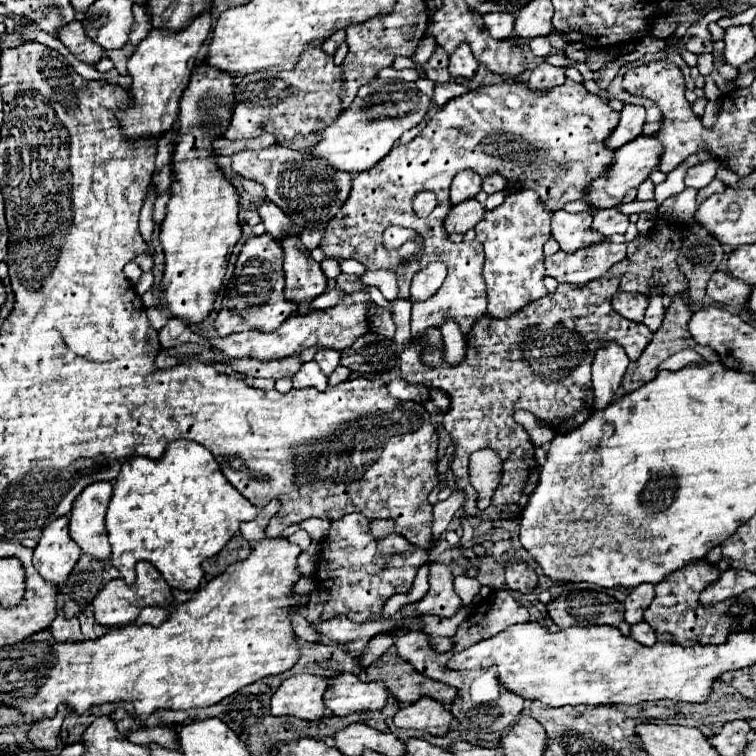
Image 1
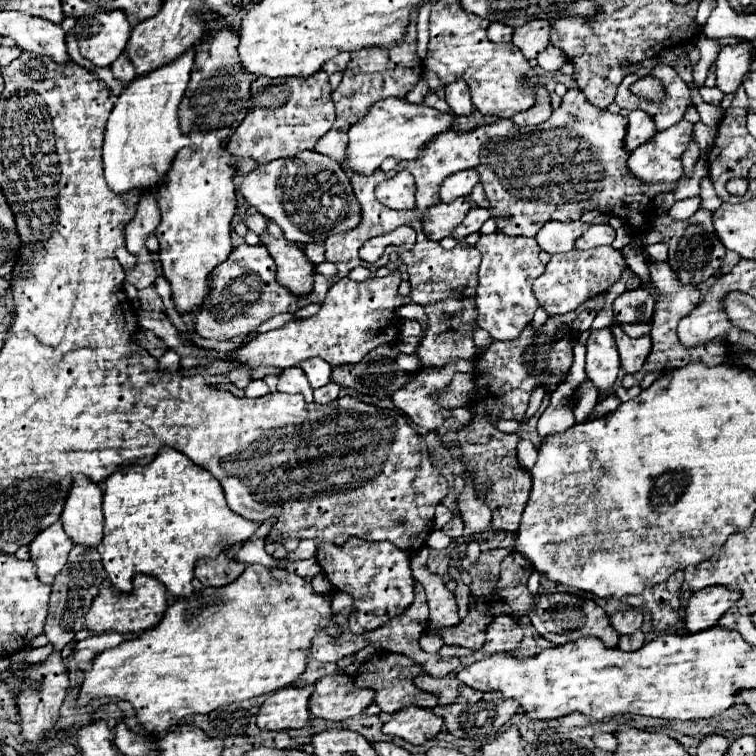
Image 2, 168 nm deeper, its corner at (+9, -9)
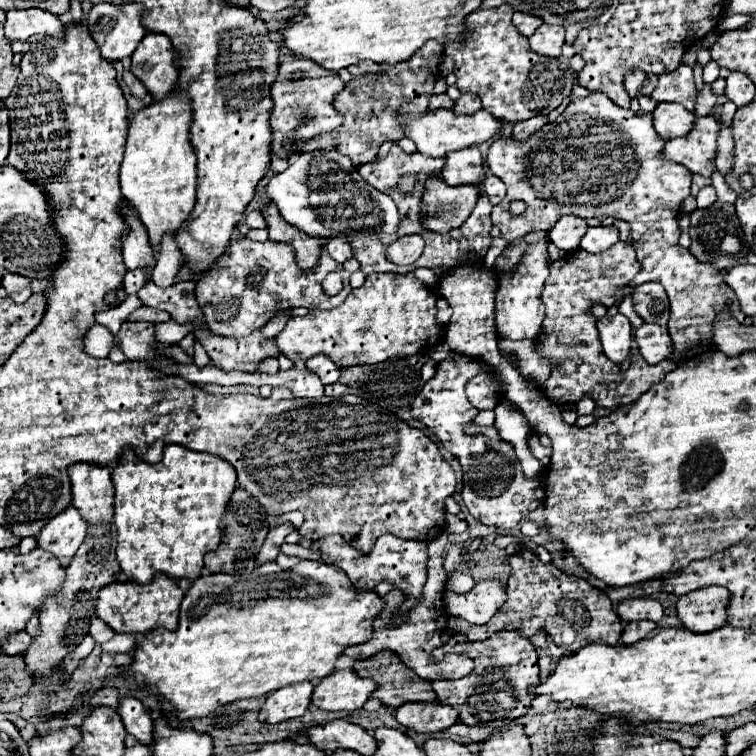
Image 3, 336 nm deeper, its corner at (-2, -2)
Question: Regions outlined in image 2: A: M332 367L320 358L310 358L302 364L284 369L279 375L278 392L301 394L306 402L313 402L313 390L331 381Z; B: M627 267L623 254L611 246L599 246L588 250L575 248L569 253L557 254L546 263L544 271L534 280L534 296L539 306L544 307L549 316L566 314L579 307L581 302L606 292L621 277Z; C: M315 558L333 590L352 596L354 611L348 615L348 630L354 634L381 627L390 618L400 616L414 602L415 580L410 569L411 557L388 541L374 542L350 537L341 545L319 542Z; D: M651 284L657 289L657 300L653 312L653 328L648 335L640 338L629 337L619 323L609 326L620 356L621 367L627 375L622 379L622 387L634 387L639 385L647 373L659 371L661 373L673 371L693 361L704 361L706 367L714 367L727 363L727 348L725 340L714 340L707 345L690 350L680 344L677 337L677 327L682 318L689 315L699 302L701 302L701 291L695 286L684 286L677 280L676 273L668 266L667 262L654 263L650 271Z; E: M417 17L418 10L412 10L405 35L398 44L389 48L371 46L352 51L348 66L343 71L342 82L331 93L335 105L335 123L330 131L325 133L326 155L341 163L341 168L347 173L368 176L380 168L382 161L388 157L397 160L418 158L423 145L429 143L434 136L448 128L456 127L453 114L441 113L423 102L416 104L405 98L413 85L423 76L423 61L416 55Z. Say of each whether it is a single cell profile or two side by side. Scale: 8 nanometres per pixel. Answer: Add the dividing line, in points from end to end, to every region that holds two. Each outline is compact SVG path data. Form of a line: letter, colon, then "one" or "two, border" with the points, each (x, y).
A: two, border (299, 365), (306, 377), (313, 389)
B: one
C: one
D: two, border (649, 334), (651, 347), (647, 357), (640, 368), (635, 372), (627, 374)
E: two, border (404, 98), (391, 95), (376, 100), (347, 129), (347, 143), (342, 162)

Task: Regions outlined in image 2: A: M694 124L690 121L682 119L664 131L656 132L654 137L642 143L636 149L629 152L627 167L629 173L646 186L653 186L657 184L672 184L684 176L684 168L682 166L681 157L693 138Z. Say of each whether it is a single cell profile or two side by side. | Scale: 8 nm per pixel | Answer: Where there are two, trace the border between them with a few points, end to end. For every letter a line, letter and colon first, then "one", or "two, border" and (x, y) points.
A: one

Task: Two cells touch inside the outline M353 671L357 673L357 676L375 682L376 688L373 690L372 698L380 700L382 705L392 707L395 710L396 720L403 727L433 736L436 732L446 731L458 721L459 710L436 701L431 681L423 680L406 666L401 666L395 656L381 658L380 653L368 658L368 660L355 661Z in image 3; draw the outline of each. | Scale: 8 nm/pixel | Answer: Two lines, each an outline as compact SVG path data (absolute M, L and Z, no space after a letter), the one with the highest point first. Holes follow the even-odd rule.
M380 653L368 660L355 661L353 671L357 676L375 682L372 698L394 710L407 702L436 701L431 681L423 680L406 666L401 666L395 656L381 658Z
M439 701L407 702L396 708L394 715L403 727L433 736L434 733L446 731L457 723L459 710Z

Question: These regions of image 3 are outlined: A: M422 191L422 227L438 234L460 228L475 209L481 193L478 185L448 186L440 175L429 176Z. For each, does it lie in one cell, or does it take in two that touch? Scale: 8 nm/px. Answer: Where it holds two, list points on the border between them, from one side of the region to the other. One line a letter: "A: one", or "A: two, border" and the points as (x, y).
A: one

